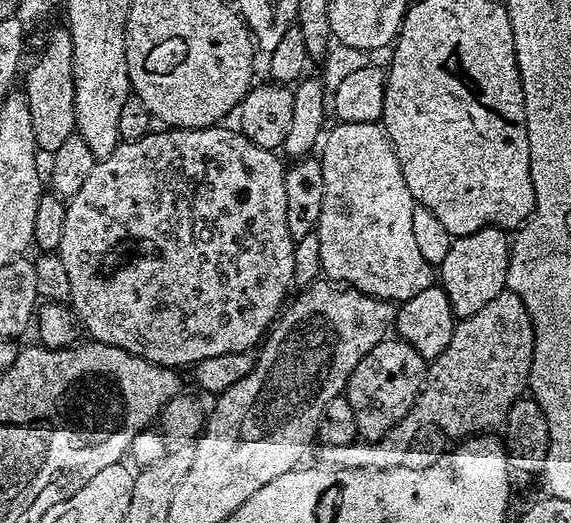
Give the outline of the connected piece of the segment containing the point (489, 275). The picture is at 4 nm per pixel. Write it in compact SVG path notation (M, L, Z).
M479 228L474 234L457 236L453 239L446 258L438 265L438 284L446 298L450 298L452 313L458 318L473 316L508 288L508 258L510 236L505 229Z

